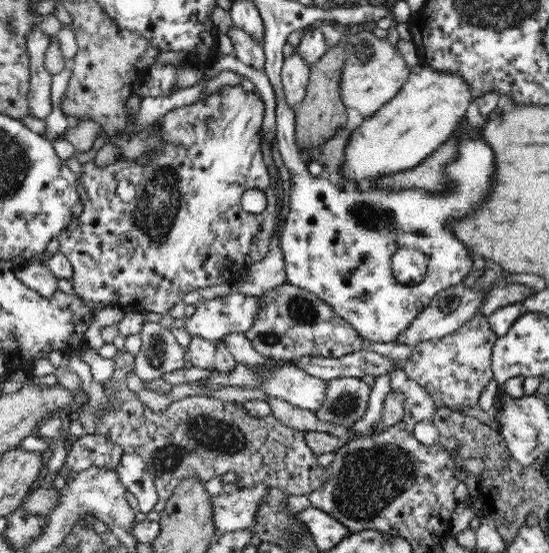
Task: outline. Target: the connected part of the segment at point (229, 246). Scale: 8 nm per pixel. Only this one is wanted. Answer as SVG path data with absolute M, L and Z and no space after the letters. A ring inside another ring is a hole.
M224 86L216 93L209 95L205 100L186 106L180 106L168 112L161 120L163 124L157 129L157 136L161 138L161 148L154 153L149 153L146 157L138 161L128 161L119 159L114 164L107 165L105 168L98 167L94 161L81 166L81 175L78 179L87 191L87 199L83 204L83 213L75 218L64 230L60 231L58 241L60 242L59 252L64 254L73 273L69 280L74 287L74 292L86 304L102 302L105 306L118 304L126 313L156 312L156 314L167 314L172 306L176 306L184 300L188 292L194 292L198 288L206 286L216 286L222 282L236 282L242 277L247 268L256 262L263 260L269 252L271 238L274 234L274 220L278 212L275 192L271 189L271 178L263 160L261 149L260 132L262 132L262 121L266 114L261 96L257 92L246 93L240 86ZM257 189L264 192L267 198L267 207L260 214L247 213L242 208L242 194L246 190Z

